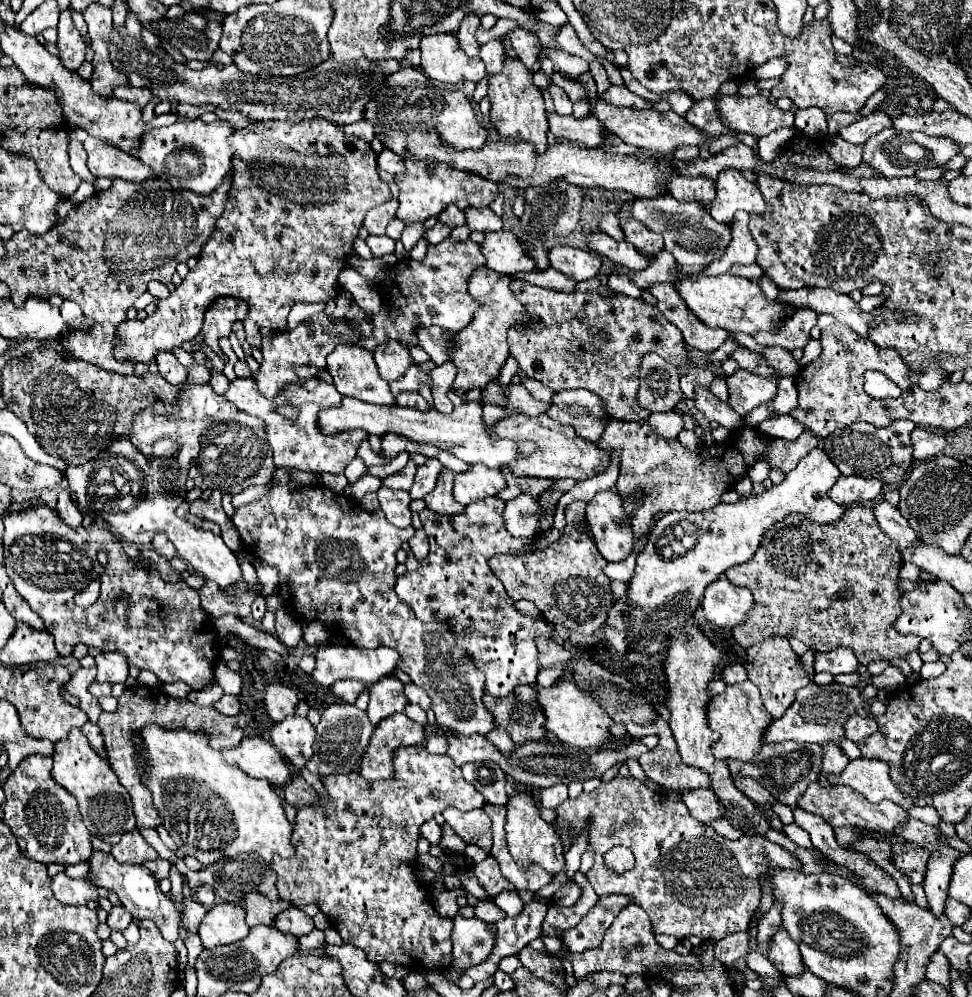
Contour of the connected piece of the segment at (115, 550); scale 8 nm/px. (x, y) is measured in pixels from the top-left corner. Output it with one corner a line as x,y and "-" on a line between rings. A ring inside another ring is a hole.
32,505
24,511
10,513
4,517
4,567
8,577
12,579
16,591
28,601
32,611
36,611
44,623
46,631
54,635
56,651
60,655
72,655
72,649
78,643
94,645
100,651
120,651
126,655
126,661
130,667
148,669
156,673
156,677
162,683
174,683
184,681
192,689
202,689
214,679
212,669
212,649
214,657
220,655
216,651
216,635
212,631
212,623
204,609
200,607
198,591
186,585
186,581
178,583
164,583
158,573
152,573
136,563
124,553
120,539
106,527
100,527
92,523
90,527
68,527
60,515
46,507
46,505
-
98,549
104,549
108,553
108,563
100,565
96,555
-
98,579
102,589
98,595
98,601
86,609
78,607
74,603
74,597
78,591
82,591
88,581

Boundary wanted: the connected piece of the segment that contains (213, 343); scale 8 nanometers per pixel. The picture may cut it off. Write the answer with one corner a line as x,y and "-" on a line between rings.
220,297
216,299
210,309
206,311
202,335
204,343
218,355
222,355
222,349
218,345
220,337
228,337
232,333
232,323
242,321
248,315
248,305
236,297

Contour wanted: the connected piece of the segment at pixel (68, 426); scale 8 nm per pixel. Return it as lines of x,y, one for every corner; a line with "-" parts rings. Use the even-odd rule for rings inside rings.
52,340
35,349
30,357
10,359
6,363
2,369
2,399
28,425
28,431
36,435
46,453
62,457
68,465
84,465
84,461
104,451
112,437
128,437
132,417
148,405
154,405
156,399
172,403
180,389
208,381
210,371
198,363
188,367
188,383
180,387
170,385
154,373
134,377
104,371
92,363
65,357
59,340
-
42,371
48,371
46,377

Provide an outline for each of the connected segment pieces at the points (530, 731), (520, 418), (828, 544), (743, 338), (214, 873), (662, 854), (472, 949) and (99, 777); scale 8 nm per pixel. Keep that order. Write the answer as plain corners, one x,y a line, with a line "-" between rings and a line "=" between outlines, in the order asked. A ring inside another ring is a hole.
520,685
506,697
484,695
484,705
492,709
496,725
504,727
516,745
544,739
544,715
540,713
536,701
532,701
530,685
=
512,415
508,419
502,419
492,427
492,437
516,437
518,441
534,441
538,445
538,451
528,461
514,461
508,465
516,475
520,477
544,477
544,479
574,479
576,483
594,477
608,469
610,465
610,453
600,449
596,443
582,439
576,429
570,425
560,425
548,415
540,417
528,417
528,415
=
850,505
842,519
828,525
810,521
800,513
792,513
782,521
776,521
776,525
764,533
760,547
750,561
732,567
726,573
732,583
752,589
756,597
756,609
752,609
746,623
734,627
734,639
738,645
750,647
772,635
792,635
816,651
834,649
836,645
848,647
862,665
876,659
890,661
894,657
906,657
918,649
920,637
902,635
892,629
892,621
896,619
896,613
900,613
900,591
896,585
900,565
902,557
896,543
876,525
876,517
872,517
870,507
=
730,333
736,341
738,341
738,345
742,345
742,347
748,347
750,351
756,351
756,353
760,353
762,349
764,349
764,345
760,345
760,343
756,343
756,339
752,337
752,335
744,335
744,333
=
236,855
236,857
228,857
228,859
220,859
208,867
202,867
200,871
190,871
188,867
184,867
184,863
180,859
176,859
176,865
180,867
180,873
184,873
188,877
190,887
200,887
200,885
208,885
212,887
212,891
216,893
218,899
226,901
226,903
236,903
236,897
244,897
246,893
252,891
260,891
262,895
266,895
268,899
278,899
278,889
276,889
276,873
274,869
264,863
264,861
256,861
250,855
=
616,775
610,783
600,785
592,793
582,793
578,799
566,799
562,805
558,805
558,827
572,825
572,841
578,837
578,831
586,825
586,821
592,817
588,843
596,853
594,869
586,873
590,885
598,895
626,895
632,897
636,905
640,905
652,921
654,933
666,933
674,935
678,939
684,937
698,937
700,941
720,941
726,935
746,931
748,923
758,909
761,899
761,890
758,890
758,879
772,867
782,869
800,869
802,863
782,849
780,845
770,843
766,837
746,837
740,839
726,839
718,835
712,827
706,827
704,823
696,821
688,809
684,809
682,801
672,801
670,797
652,791
642,781
636,781
632,777
620,777
-
612,847
628,847
634,857
636,865
632,871
614,873
604,865
604,855
=
456,915
452,929
452,943
452,979
456,979
462,967
476,966
484,959
488,959
494,947
494,937
492,931
488,929
488,923
484,923
482,919
478,917
466,919
462,915
=
72,729
72,733
66,739
56,743
52,777
68,793
76,797
80,805
80,813
84,817
84,825
88,825
88,831
94,837
100,837
102,841
116,845
124,833
136,827
136,815
134,815
128,791
120,785
118,777
114,777
108,761
92,749
90,741
80,729

